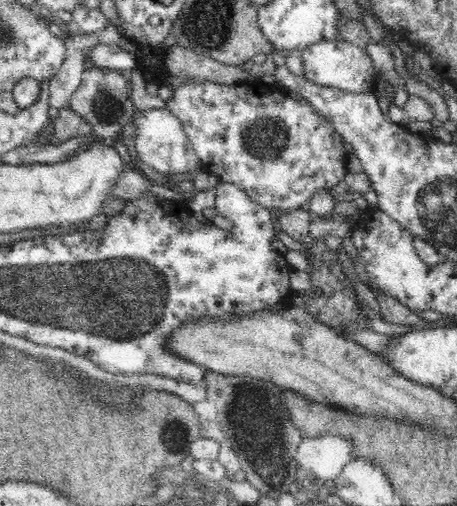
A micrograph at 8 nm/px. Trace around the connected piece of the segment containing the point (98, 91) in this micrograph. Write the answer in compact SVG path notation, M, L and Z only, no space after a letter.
M89 67L82 75L80 87L72 96L68 108L80 115L91 125L96 139L110 141L118 136L121 129L133 120L135 106L131 100L132 88L127 75L109 68Z

